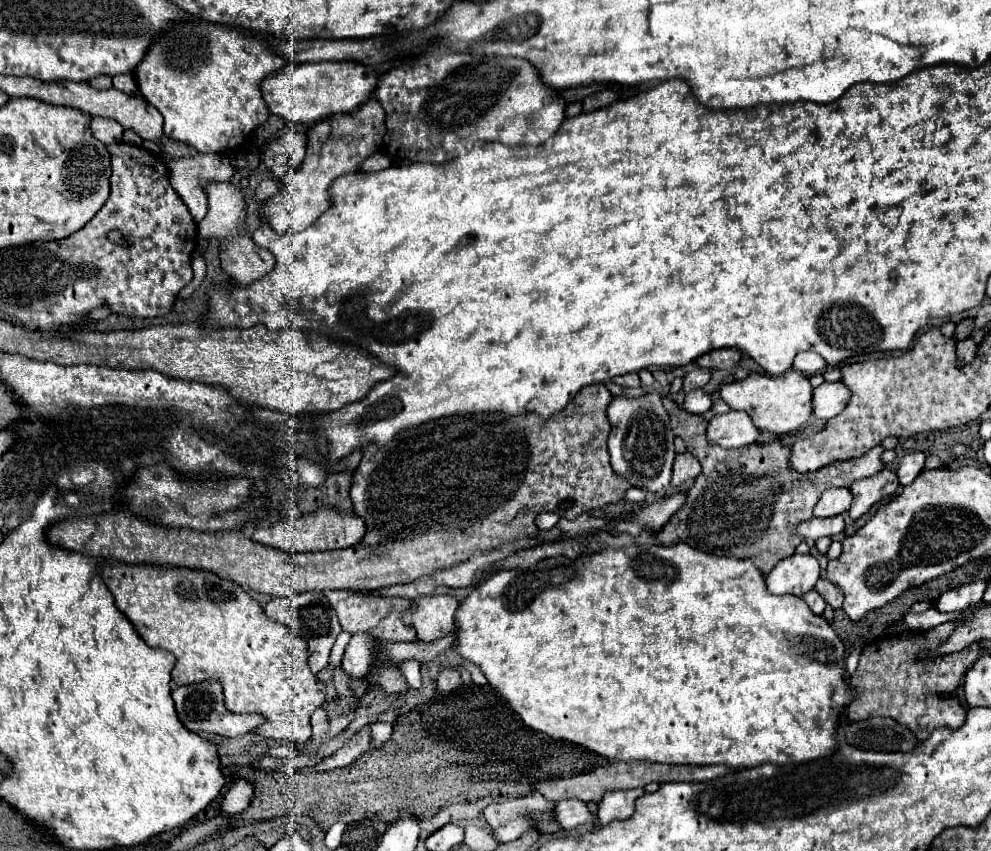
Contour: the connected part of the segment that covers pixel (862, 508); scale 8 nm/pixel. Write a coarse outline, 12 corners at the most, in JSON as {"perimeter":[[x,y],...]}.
{"perimeter":[[888,467],[852,483],[850,519],[894,495],[898,475]]}

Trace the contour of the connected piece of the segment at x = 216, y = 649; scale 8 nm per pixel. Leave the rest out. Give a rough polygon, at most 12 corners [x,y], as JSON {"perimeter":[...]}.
{"perimeter":[[100,565],[116,607],[300,747],[326,685],[306,641],[208,571]]}

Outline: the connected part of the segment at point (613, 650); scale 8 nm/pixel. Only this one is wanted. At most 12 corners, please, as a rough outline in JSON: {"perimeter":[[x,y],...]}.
{"perimeter":[[748,559],[502,569],[454,619],[610,759],[836,749],[844,645]]}

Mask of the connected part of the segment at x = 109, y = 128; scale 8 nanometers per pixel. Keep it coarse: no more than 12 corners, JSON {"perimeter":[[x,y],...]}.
{"perimeter":[[92,117],[94,137],[108,145],[122,141],[118,121]]}

